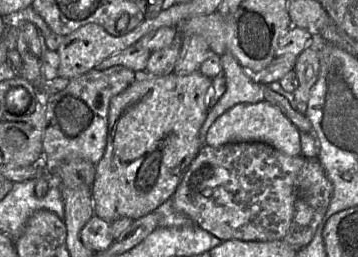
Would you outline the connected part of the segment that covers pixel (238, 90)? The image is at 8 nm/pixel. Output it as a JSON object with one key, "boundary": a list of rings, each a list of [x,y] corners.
{"boundary":[[[225,52],[220,56],[222,74],[226,79],[226,91],[207,113],[200,128],[200,139],[205,144],[205,137],[210,126],[225,111],[239,103],[258,103],[264,101],[264,85],[257,80],[257,76],[247,73],[235,57]]]}

